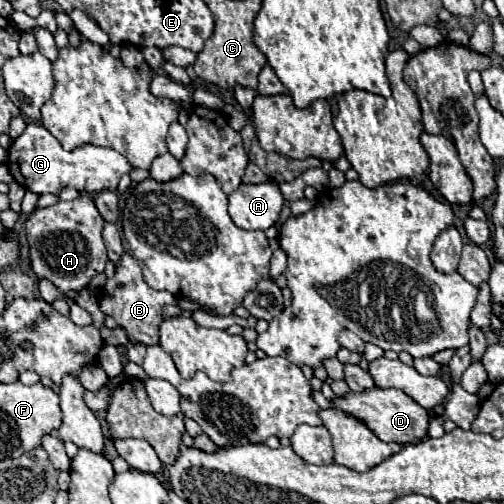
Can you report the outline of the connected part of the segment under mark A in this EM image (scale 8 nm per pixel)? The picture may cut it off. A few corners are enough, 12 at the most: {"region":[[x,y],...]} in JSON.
{"region":[[241,184],[229,216],[243,230],[267,230],[285,206],[277,184]]}

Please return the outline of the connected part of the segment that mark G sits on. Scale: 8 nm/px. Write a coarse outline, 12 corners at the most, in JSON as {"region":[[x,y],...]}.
{"region":[[29,122],[7,152],[35,194],[115,190],[131,170],[111,148],[65,150]]}

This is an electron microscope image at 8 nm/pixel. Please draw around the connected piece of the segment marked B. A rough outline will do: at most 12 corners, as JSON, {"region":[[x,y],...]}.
{"region":[[123,252],[99,310],[129,342],[157,344],[171,292],[153,290]]}

